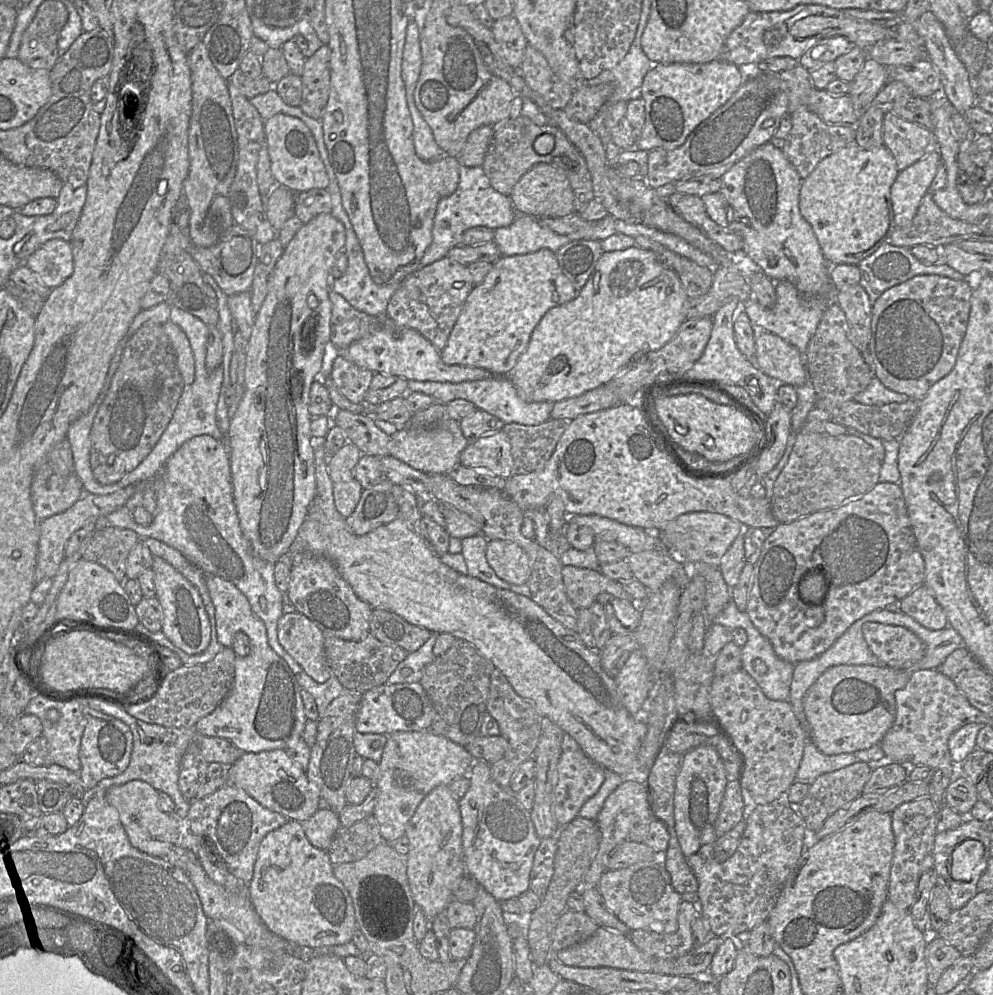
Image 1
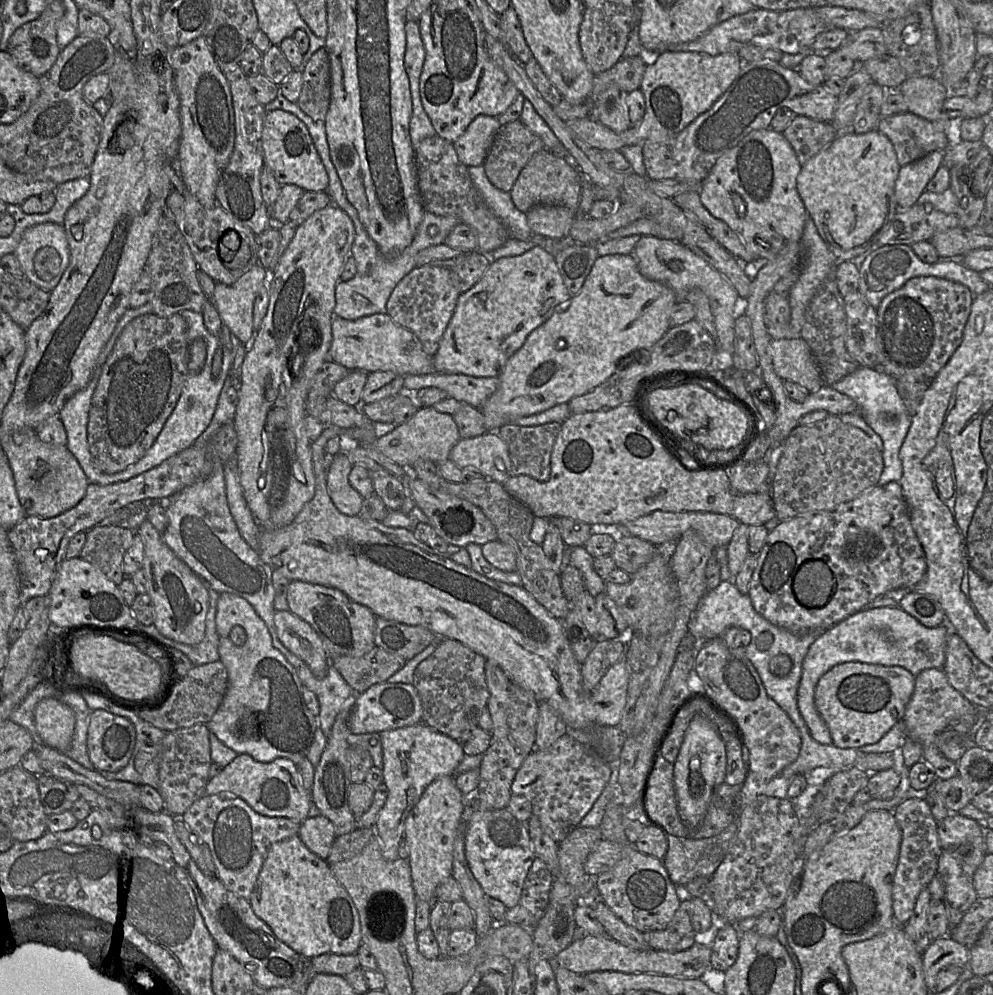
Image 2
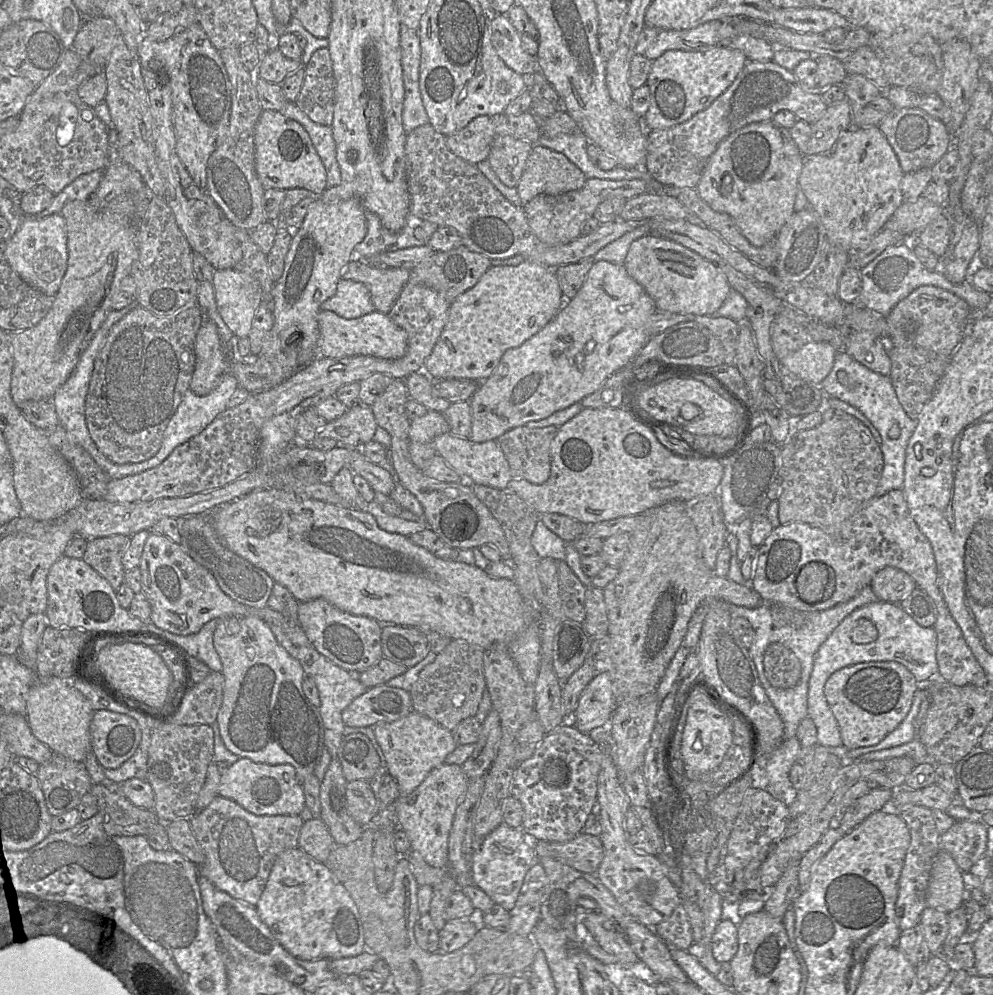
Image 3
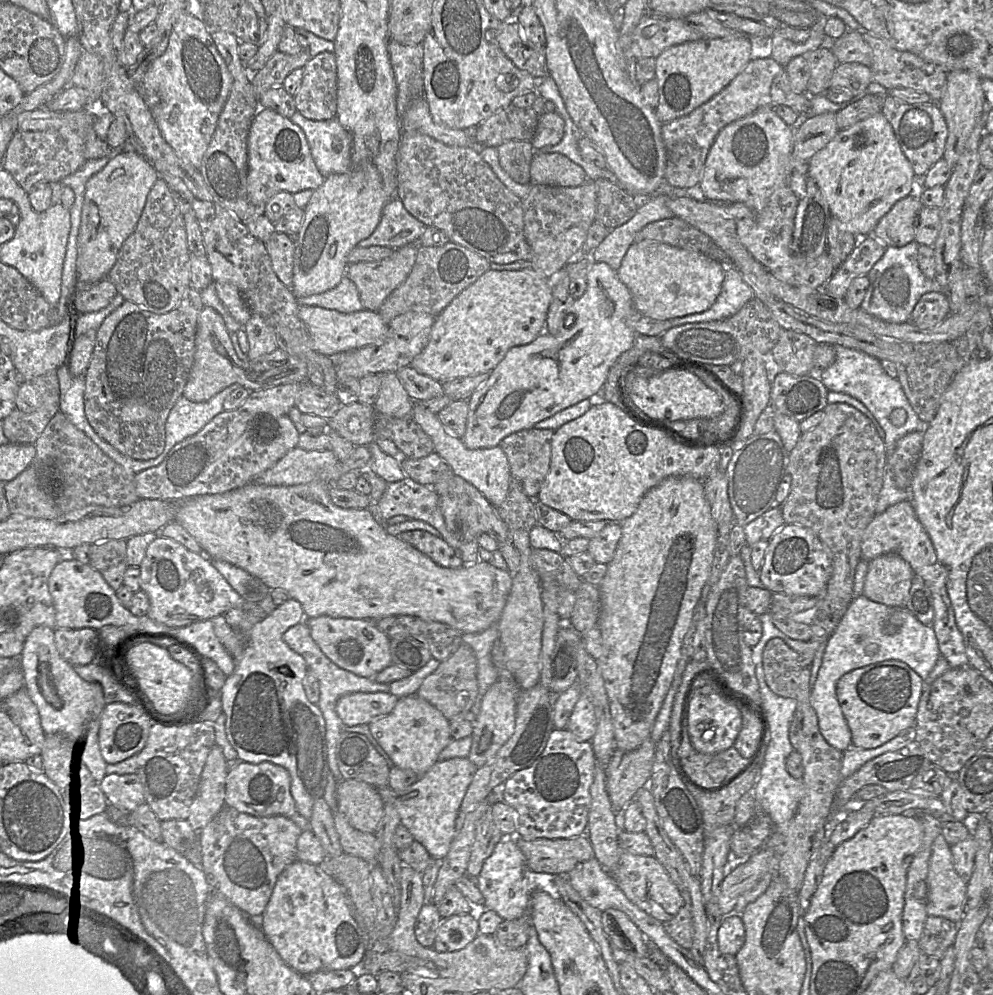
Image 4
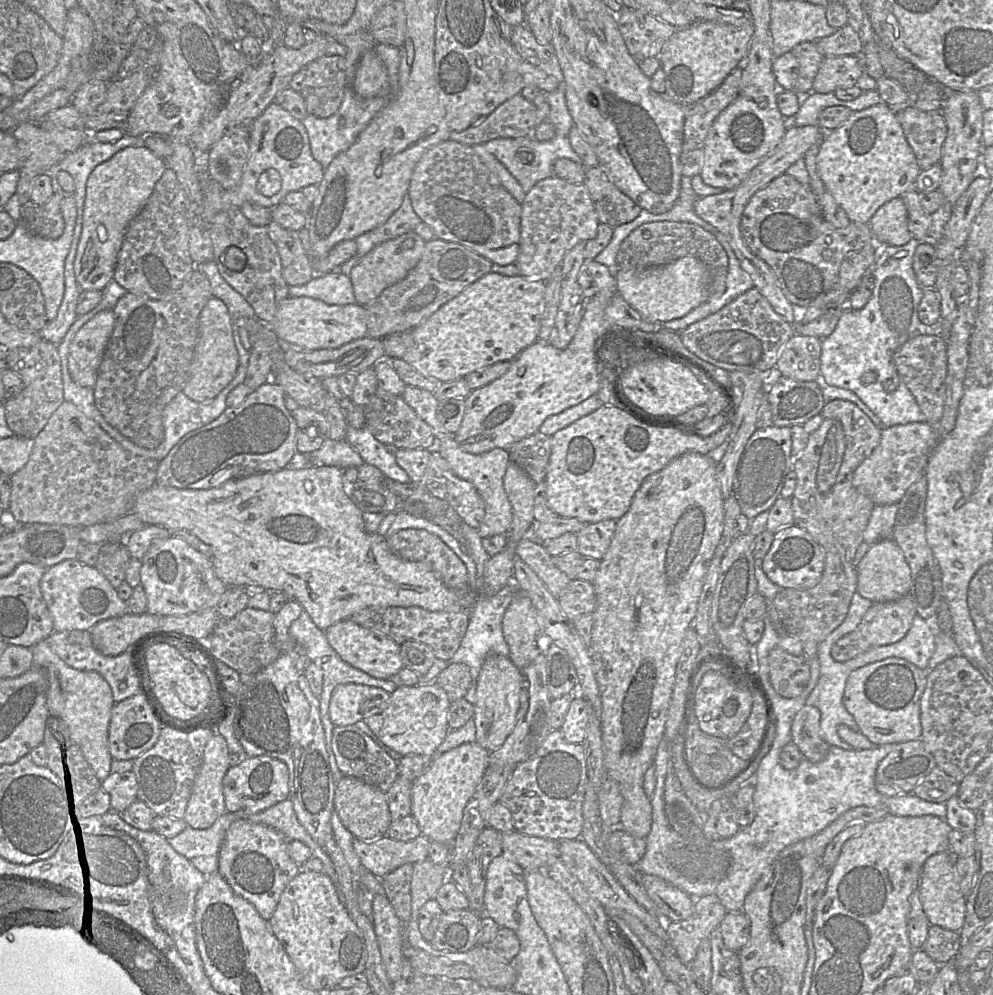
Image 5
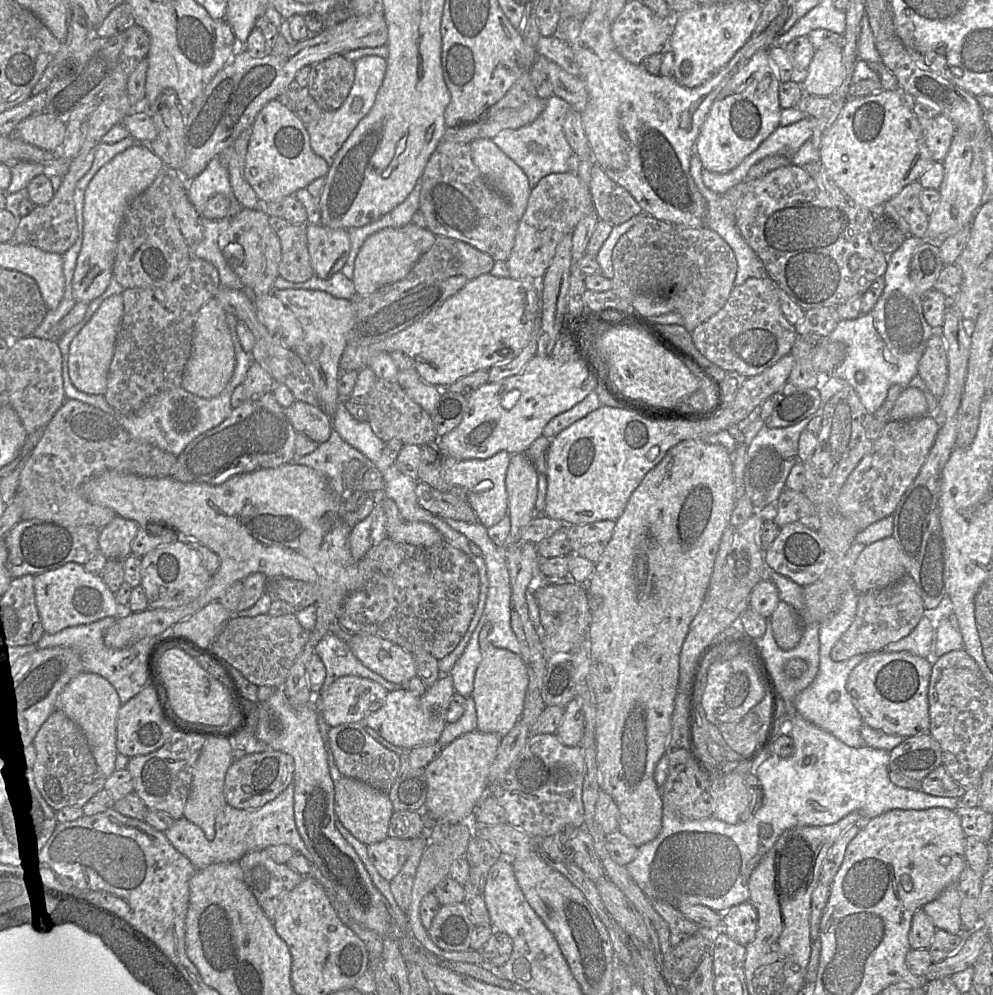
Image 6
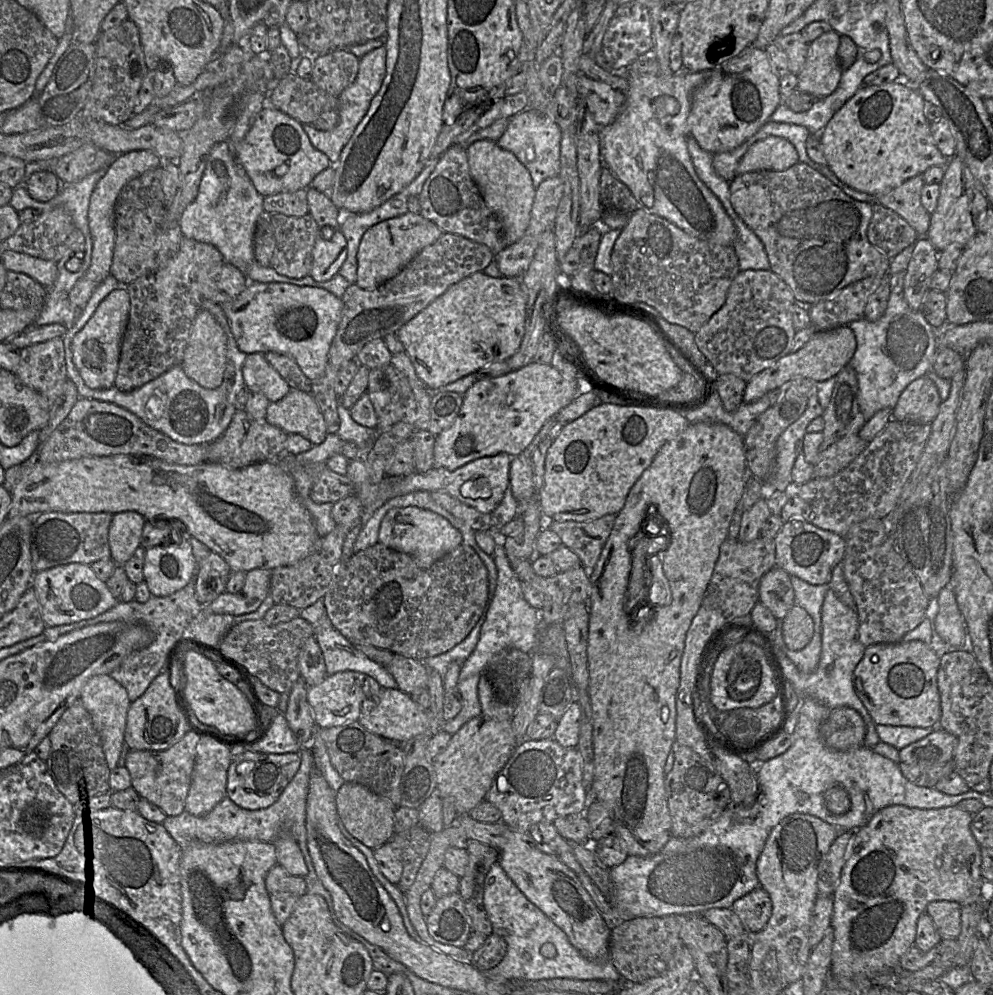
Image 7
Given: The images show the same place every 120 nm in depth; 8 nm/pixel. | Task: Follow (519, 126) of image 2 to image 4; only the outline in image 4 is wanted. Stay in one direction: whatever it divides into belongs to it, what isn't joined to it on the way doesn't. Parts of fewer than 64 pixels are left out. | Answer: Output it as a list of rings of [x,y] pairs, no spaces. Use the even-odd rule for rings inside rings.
[[[509,140],[496,147],[503,170],[517,183],[530,183],[534,148],[530,141]]]

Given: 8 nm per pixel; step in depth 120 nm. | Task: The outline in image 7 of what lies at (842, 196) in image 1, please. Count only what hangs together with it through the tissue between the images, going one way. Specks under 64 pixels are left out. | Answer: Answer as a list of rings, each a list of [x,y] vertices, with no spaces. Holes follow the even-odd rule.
[[[904,80],[879,86],[860,87],[832,117],[819,134],[827,166],[847,186],[873,197],[900,186],[906,180],[922,175],[933,166],[945,168],[949,159],[934,144],[930,124],[924,114],[925,100],[915,86]]]

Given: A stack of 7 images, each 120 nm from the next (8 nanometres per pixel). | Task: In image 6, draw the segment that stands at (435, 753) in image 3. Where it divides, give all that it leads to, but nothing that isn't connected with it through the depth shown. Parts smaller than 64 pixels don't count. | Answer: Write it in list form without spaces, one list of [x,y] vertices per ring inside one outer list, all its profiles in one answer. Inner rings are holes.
[[[450,675],[438,679],[421,696],[415,696],[403,689],[391,691],[380,709],[357,723],[372,728],[386,741],[404,749],[438,743],[447,724],[446,714],[454,693],[453,679]]]

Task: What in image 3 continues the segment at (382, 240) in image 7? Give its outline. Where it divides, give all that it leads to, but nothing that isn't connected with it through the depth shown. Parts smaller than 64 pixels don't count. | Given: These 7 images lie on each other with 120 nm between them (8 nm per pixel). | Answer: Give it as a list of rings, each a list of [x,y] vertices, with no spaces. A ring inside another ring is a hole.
[[[354,258],[341,274],[342,279],[363,283],[370,292],[375,310],[384,314],[389,314],[409,277],[408,269],[376,267],[362,259]]]

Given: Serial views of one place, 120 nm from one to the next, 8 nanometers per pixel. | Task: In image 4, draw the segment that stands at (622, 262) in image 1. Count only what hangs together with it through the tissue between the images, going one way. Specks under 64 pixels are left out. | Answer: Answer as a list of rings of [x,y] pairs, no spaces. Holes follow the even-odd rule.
[[[592,262],[591,266],[590,266],[590,269],[587,273],[587,289],[585,291],[585,293],[578,299],[576,299],[572,306],[570,307],[570,313],[573,313],[575,315],[575,322],[574,324],[571,326],[571,327],[565,327],[565,322],[564,322],[564,325],[563,325],[563,330],[560,331],[556,336],[552,336],[546,332],[542,332],[540,335],[537,336],[537,338],[535,340],[533,340],[531,343],[529,344],[526,344],[526,345],[519,345],[519,346],[514,346],[512,347],[511,349],[508,350],[508,352],[506,353],[505,357],[499,362],[499,364],[490,372],[490,375],[487,379],[487,381],[481,386],[479,387],[478,389],[476,389],[472,395],[470,396],[470,398],[467,400],[468,401],[468,415],[467,415],[467,421],[466,421],[466,430],[465,430],[465,433],[464,435],[460,438],[462,440],[462,442],[464,443],[464,445],[469,448],[469,449],[478,449],[478,448],[491,448],[491,447],[494,447],[494,446],[498,446],[499,443],[501,442],[501,440],[503,438],[505,438],[506,436],[508,436],[509,434],[511,433],[514,433],[514,432],[517,432],[517,431],[520,431],[520,430],[523,430],[523,429],[528,429],[528,428],[532,428],[536,423],[542,421],[542,420],[545,420],[551,416],[553,416],[554,414],[558,413],[559,411],[561,410],[564,410],[572,405],[575,405],[577,404],[578,402],[584,400],[584,399],[587,399],[589,397],[591,397],[592,395],[598,393],[606,379],[607,379],[607,376],[608,376],[608,372],[611,368],[611,366],[614,364],[614,362],[618,359],[618,357],[623,354],[624,352],[626,352],[627,350],[629,350],[633,343],[634,343],[634,340],[636,338],[636,333],[634,332],[634,330],[632,328],[630,328],[628,325],[627,325],[627,316],[629,315],[630,311],[633,309],[633,301],[632,301],[632,296],[631,296],[631,293],[630,291],[628,290],[628,288],[626,287],[625,284],[623,284],[620,279],[618,278],[618,275],[617,275],[617,272],[614,271],[607,263],[604,263],[604,262]]]

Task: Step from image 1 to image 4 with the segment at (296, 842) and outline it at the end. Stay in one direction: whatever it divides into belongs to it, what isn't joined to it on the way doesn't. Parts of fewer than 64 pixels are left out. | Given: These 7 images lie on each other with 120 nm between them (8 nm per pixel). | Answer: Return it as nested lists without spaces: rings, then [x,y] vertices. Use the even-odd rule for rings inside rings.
[[[296,859],[278,876],[262,915],[249,918],[262,929],[283,961],[301,975],[310,975],[321,970],[356,968],[366,953],[364,932],[359,928],[347,905],[346,891],[320,865]]]

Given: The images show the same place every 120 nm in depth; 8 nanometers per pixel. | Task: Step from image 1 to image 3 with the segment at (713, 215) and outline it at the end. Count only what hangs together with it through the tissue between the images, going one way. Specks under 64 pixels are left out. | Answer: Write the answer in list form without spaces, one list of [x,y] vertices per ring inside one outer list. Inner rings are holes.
[[[773,120],[751,123],[723,139],[709,158],[697,191],[714,211],[730,215],[742,234],[754,246],[762,247],[774,238],[795,213],[795,199],[804,155],[793,141],[789,129]]]

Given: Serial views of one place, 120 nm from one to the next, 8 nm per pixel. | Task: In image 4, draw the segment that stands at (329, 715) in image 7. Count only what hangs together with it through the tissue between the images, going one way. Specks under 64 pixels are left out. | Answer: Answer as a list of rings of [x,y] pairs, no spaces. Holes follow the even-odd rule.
[[[356,692],[342,696],[336,712],[345,726],[370,724],[388,715],[399,698],[390,692]]]

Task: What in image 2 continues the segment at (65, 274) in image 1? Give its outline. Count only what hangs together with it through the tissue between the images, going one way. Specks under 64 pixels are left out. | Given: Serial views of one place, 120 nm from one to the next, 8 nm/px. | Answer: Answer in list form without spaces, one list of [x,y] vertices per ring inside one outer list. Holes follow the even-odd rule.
[[[47,222],[27,228],[14,255],[20,263],[25,277],[34,285],[51,292],[59,283],[70,259],[64,225]]]

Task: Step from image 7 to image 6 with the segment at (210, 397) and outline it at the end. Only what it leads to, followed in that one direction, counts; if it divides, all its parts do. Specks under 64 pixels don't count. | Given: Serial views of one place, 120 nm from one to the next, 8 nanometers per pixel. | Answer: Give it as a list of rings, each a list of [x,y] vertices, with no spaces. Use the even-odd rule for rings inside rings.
[[[112,277],[105,292],[98,298],[88,303],[88,307],[83,319],[67,332],[65,332],[57,340],[61,355],[62,355],[62,375],[63,375],[63,388],[67,399],[75,399],[89,405],[92,405],[101,411],[113,416],[117,422],[128,432],[128,434],[138,440],[148,442],[161,450],[178,456],[185,447],[196,437],[204,432],[220,425],[231,414],[232,407],[230,404],[230,398],[234,389],[242,384],[244,381],[248,369],[252,363],[250,354],[243,351],[239,340],[236,335],[236,318],[226,313],[226,322],[231,336],[232,344],[235,353],[235,369],[233,375],[223,389],[223,391],[212,399],[204,399],[197,397],[182,387],[176,387],[167,389],[158,394],[151,396],[140,409],[131,415],[123,415],[112,408],[104,398],[104,395],[92,395],[79,391],[71,382],[68,370],[68,356],[69,348],[74,337],[81,331],[81,329],[88,323],[92,315],[100,307],[100,305],[110,296],[114,294],[123,294],[124,288]]]

